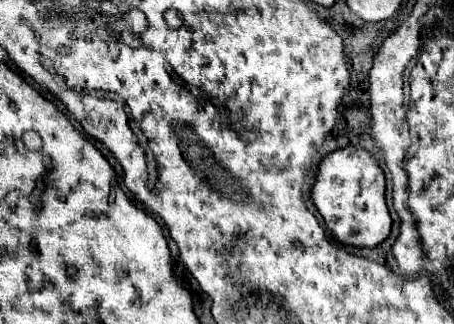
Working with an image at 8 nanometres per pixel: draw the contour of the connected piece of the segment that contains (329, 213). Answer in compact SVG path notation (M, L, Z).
M346 147L328 153L320 161L312 201L336 241L352 247L376 247L390 235L392 227L384 187L386 179L374 157L360 147Z

